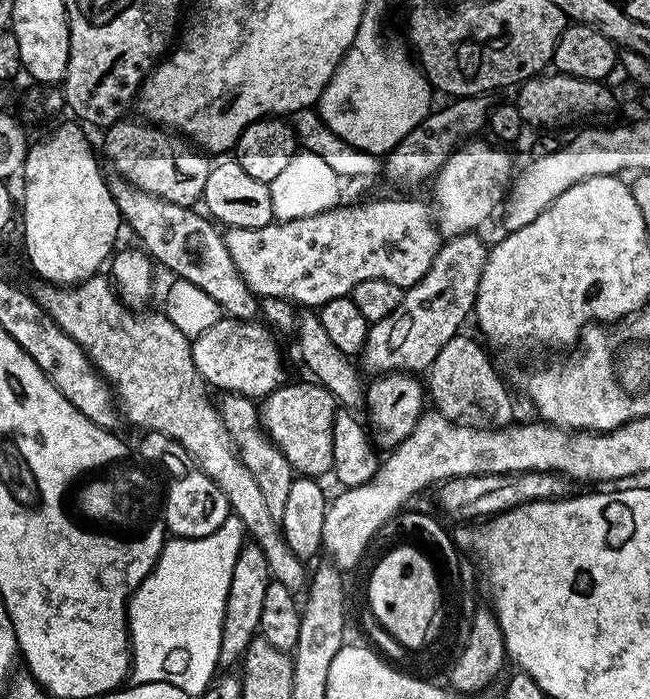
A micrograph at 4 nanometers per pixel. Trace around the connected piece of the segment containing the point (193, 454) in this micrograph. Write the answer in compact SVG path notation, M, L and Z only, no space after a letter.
M97 274L71 286L45 282L37 285L37 288L34 288L36 301L42 306L42 310L46 310L46 314L50 314L50 318L54 318L54 322L58 322L63 332L70 334L70 338L74 338L74 342L82 346L96 371L108 381L123 419L137 424L140 430L161 432L181 444L191 463L201 468L218 485L222 494L226 494L231 515L243 522L245 533L258 545L262 554L266 554L272 579L282 582L286 590L297 594L303 593L310 580L309 569L304 569L307 568L305 561L296 556L294 550L290 550L290 546L286 546L286 538L280 529L279 520L275 520L270 515L270 510L266 510L266 502L262 498L258 482L254 482L254 476L250 474L250 470L246 470L246 466L236 454L236 446L222 422L219 407L213 401L212 404L208 401L210 388L194 366L192 340L189 336L182 334L182 330L178 330L178 326L174 326L174 322L170 322L163 311L145 311L143 314L137 314L124 304L107 275Z

